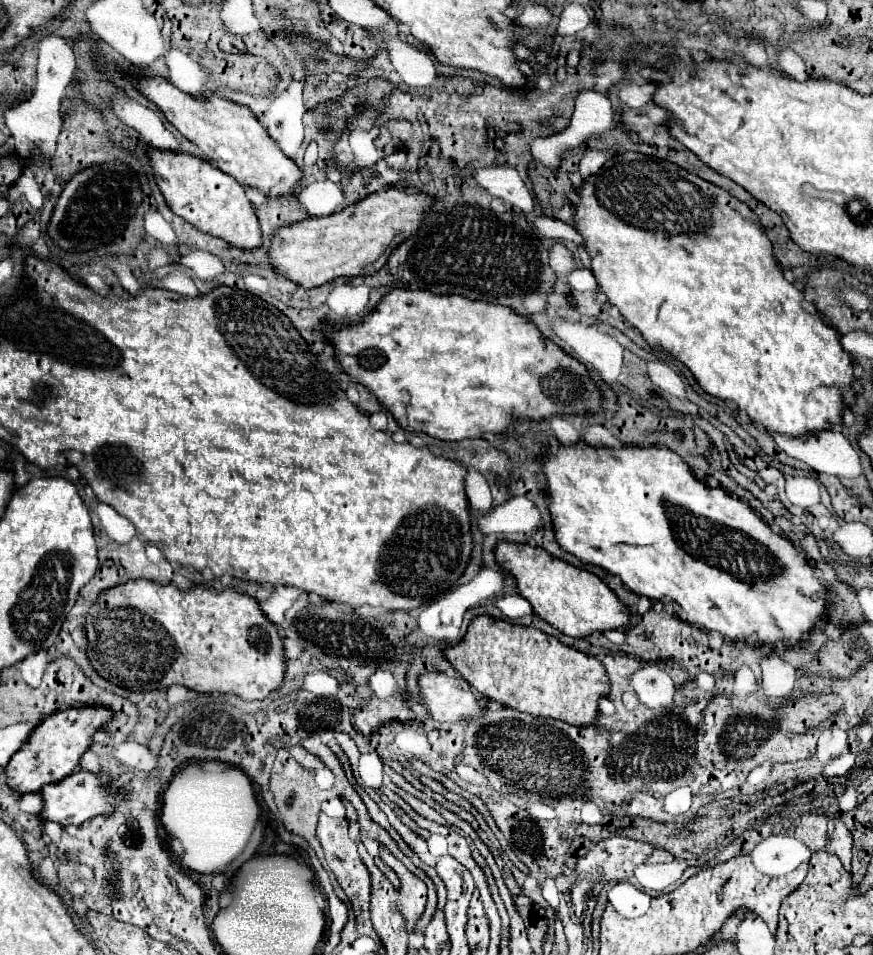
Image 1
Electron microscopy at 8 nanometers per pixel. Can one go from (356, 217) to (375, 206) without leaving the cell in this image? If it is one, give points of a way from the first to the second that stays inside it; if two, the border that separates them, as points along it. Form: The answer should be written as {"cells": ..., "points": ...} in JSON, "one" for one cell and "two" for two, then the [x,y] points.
{"cells":"one","points":[[370,220]]}

